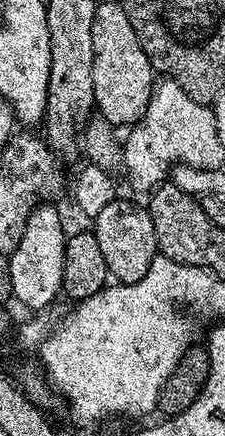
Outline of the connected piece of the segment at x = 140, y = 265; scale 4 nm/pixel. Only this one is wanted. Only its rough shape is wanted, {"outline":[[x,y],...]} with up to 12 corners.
{"outline":[[115,197],[93,216],[107,272],[142,280],[159,252],[149,210]]}

